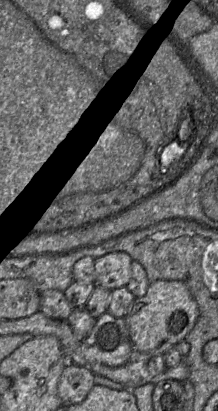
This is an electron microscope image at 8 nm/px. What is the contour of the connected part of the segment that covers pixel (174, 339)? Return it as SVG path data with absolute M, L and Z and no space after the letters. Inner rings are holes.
M158 280L150 283L146 294L136 298L130 311L125 316L129 331L132 353L129 362L146 362L156 355L164 355L170 348L185 340L195 326L199 317L198 304L191 295L188 287L181 281Z

